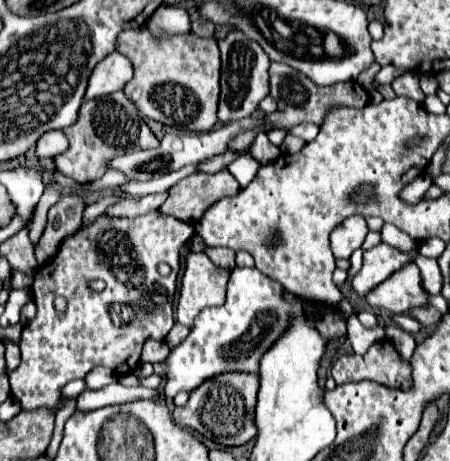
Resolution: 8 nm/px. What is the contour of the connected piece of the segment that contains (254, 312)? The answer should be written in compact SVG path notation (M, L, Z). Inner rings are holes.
M235 267L231 271L231 279L227 285L227 299L221 307L203 309L195 318L191 333L187 339L171 349L169 357L161 363L155 363L155 371L165 375L165 395L175 397L177 391L191 391L199 381L213 377L215 373L223 373L225 369L239 371L259 371L259 357L269 349L269 345L283 333L291 315L303 315L313 321L313 325L323 333L325 339L345 335L345 321L339 319L335 307L301 307L289 305L283 301L283 287L265 277L255 267ZM325 319L325 323L323 323Z

